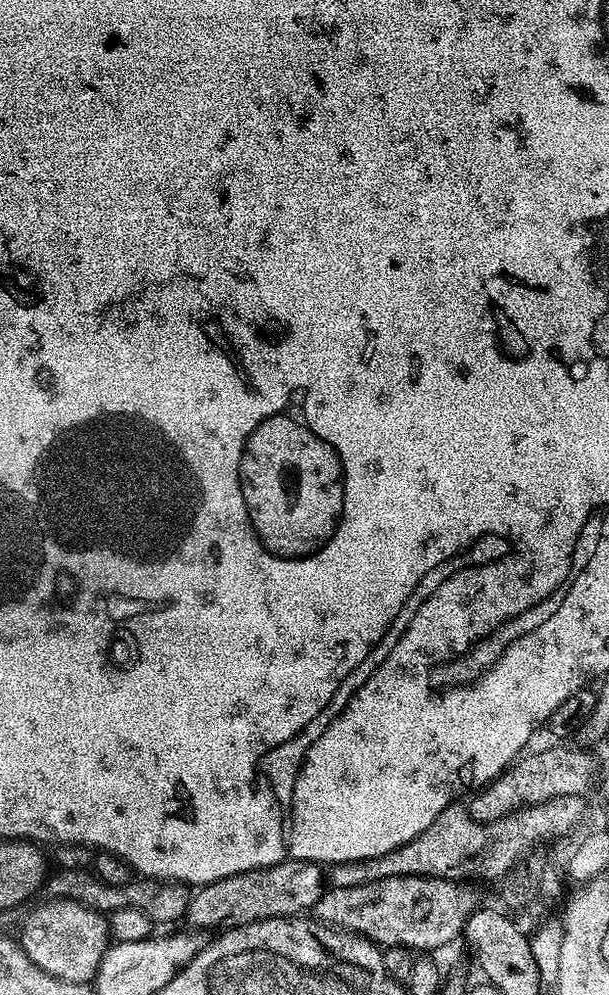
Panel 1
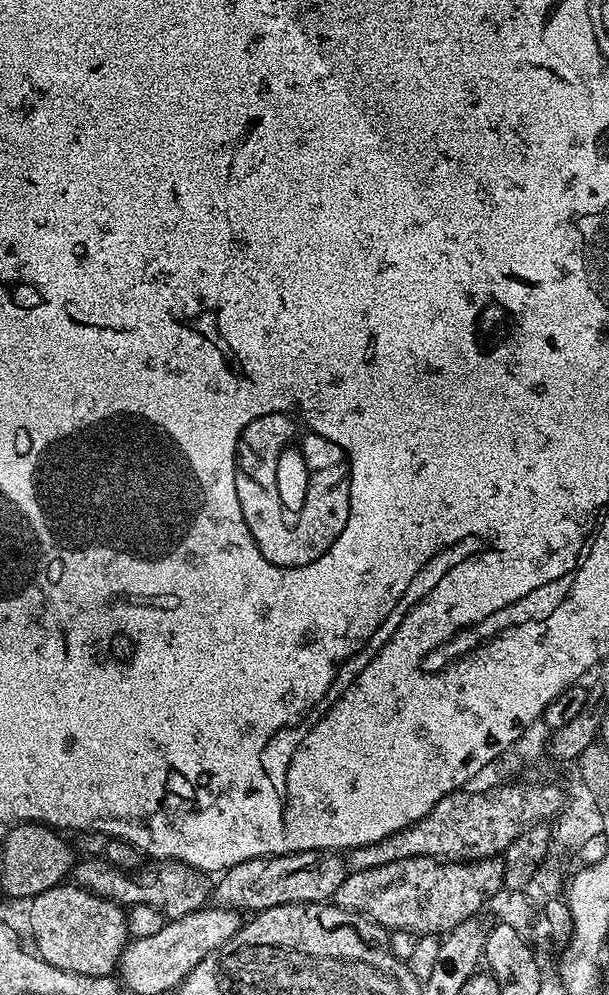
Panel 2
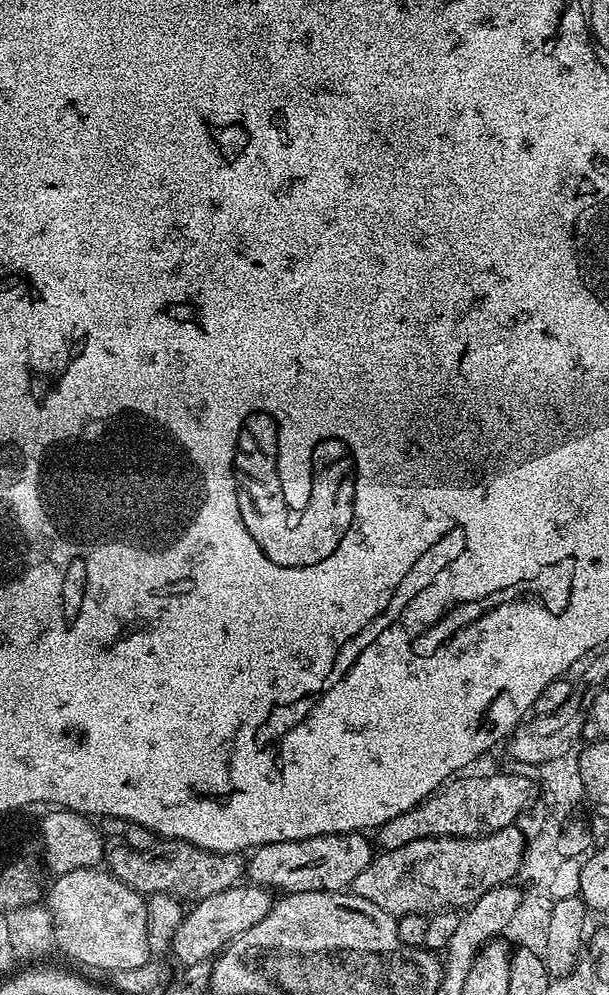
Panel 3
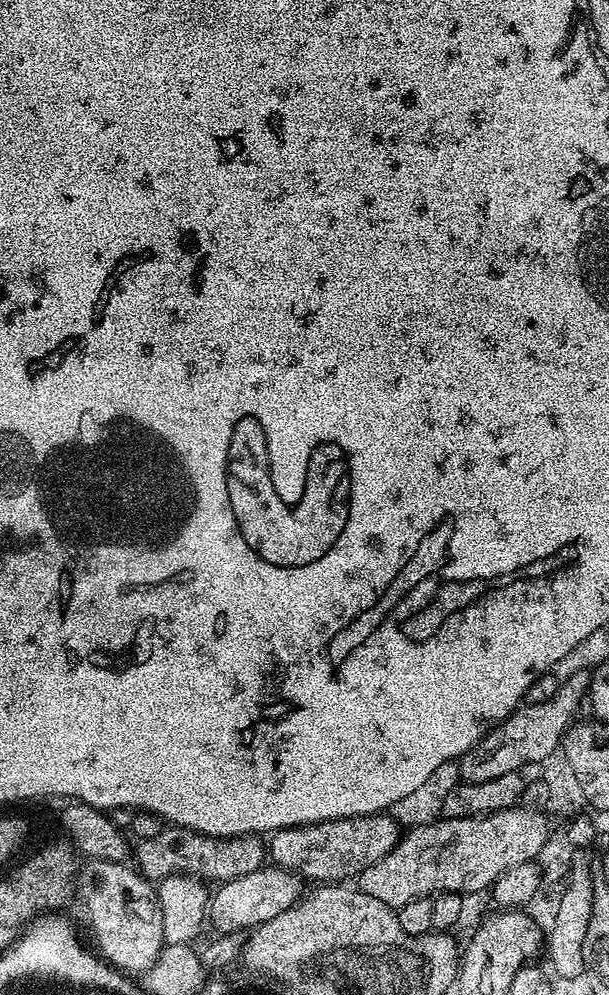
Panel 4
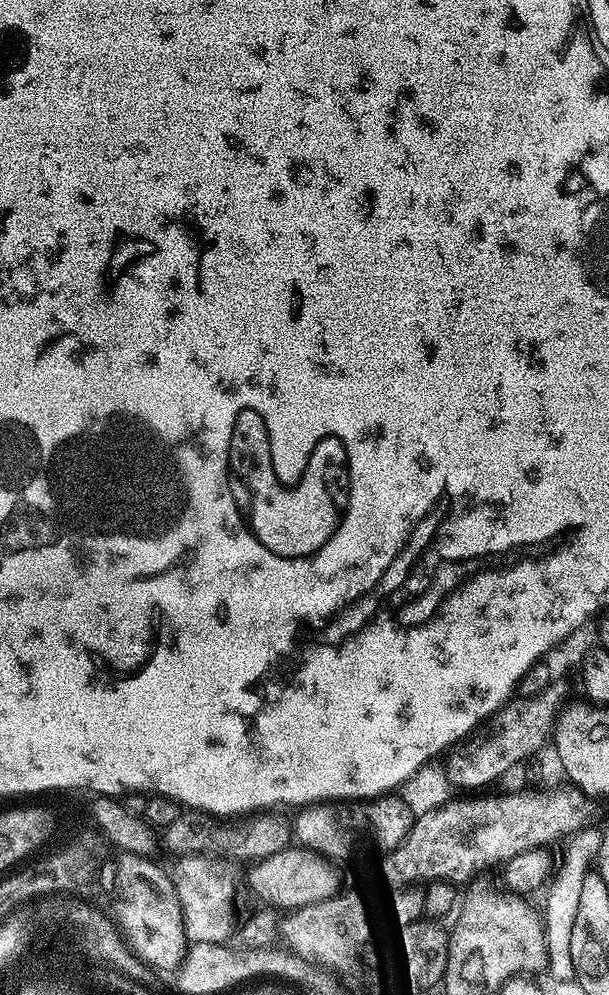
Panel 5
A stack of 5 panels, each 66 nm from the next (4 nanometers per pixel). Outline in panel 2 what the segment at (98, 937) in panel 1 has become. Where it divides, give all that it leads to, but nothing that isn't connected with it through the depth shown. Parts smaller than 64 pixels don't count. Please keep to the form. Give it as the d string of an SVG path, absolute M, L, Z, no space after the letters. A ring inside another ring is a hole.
M71 882L56 884L36 897L34 948L42 959L50 962L50 966L58 966L74 974L110 976L117 971L120 958L130 943L129 917L121 905Z

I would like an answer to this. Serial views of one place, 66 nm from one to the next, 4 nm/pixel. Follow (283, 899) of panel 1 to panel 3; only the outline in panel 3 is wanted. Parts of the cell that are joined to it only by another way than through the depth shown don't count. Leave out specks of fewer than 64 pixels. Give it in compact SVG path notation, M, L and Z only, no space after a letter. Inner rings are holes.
M339 832L305 840L287 840L251 849L246 860L246 876L253 884L281 888L279 891L284 894L343 892L351 889L354 878L366 870L373 855L373 841L362 832Z

